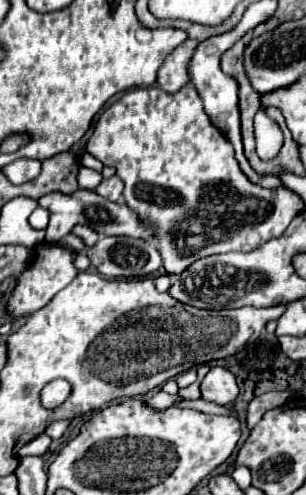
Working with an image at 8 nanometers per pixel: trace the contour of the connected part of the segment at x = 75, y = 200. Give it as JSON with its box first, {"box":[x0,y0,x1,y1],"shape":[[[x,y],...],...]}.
{"box":[39,190,153,242],"shape":[[[77,190],[73,194],[63,194],[63,192],[49,192],[47,196],[41,196],[39,198],[39,206],[47,208],[51,212],[51,220],[49,220],[49,226],[47,226],[47,234],[45,234],[45,240],[47,242],[59,242],[65,234],[69,234],[73,230],[73,226],[77,224],[85,224],[85,226],[91,226],[95,232],[99,234],[107,234],[107,236],[135,236],[135,238],[147,238],[147,240],[153,240],[153,230],[147,230],[141,226],[139,222],[139,216],[129,210],[129,206],[125,204],[117,204],[117,202],[111,202],[103,196],[99,196],[97,192],[93,190]]]}

